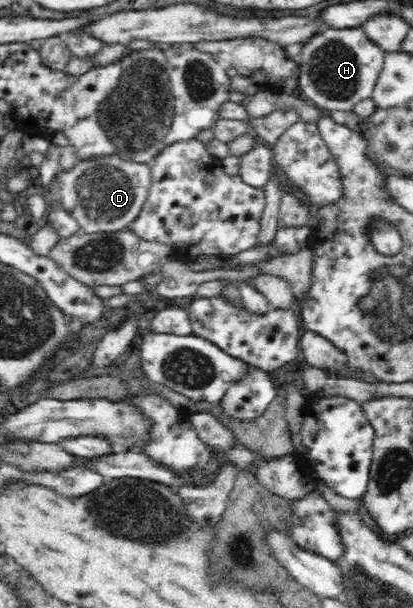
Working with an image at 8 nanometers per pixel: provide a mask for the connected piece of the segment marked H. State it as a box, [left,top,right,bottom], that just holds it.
[296,28,386,112]

